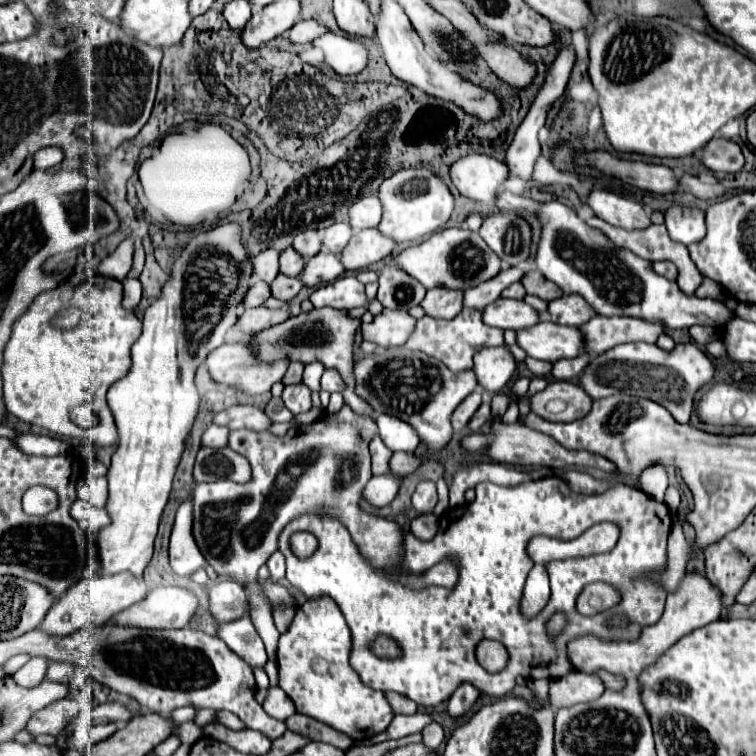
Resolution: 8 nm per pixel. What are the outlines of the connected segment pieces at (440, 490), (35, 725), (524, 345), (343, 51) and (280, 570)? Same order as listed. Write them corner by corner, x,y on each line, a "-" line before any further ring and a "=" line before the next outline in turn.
440,478
437,483
438,502
433,510
433,514
441,517
443,513
449,508
449,488
446,481
=
61,699
57,703
51,703
49,707
41,709
33,719
27,723
27,731
37,737
37,735
59,735
63,733
63,727
71,723
73,699
=
539,321
533,327
517,331
517,345
535,359
557,361
575,357
583,351
583,337
577,327
563,327
553,321
=
327,33
315,39
313,45
325,51
325,65
329,65
339,75
357,75
365,69
369,61
369,51
365,43
349,35
=
273,553
267,561
267,567
269,567
269,573
271,573
271,581
273,583
279,583
283,577
285,577
285,557
281,553

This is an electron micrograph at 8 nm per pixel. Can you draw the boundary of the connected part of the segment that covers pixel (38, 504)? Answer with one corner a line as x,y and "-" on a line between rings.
43,485
31,487
23,499
23,511
27,515
47,515
47,513
55,511
57,505
59,505
59,497
55,495
55,491
47,489

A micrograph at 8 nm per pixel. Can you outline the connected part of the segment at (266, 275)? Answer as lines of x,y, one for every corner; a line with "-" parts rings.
265,249
257,257
253,257
253,269
255,275
267,283
271,283
279,275
279,251
277,249

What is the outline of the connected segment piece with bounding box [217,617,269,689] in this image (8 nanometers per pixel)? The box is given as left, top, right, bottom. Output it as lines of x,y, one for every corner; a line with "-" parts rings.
241,617
239,621
225,623
219,627
217,637
221,637
231,651
235,651
245,663
251,665
257,687
267,689
269,687
269,677
265,673
265,663
267,663
267,653
263,639
259,637
255,625
251,623
249,617

